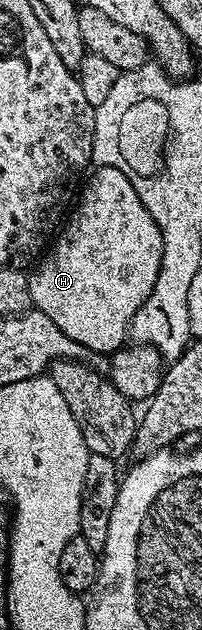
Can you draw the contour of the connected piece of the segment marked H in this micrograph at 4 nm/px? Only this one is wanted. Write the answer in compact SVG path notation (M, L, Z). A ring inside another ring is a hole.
M103 166L94 169L84 179L79 197L56 238L52 243L53 251L51 246L40 259L41 267L29 274L30 303L44 317L55 320L64 334L81 345L82 351L94 350L107 356L114 350L122 349L129 338L129 325L135 312L139 312L155 288L163 260L163 236L155 220L151 220L151 212L147 212L143 200L139 200L139 192L135 192L131 180L127 180L119 168Z

